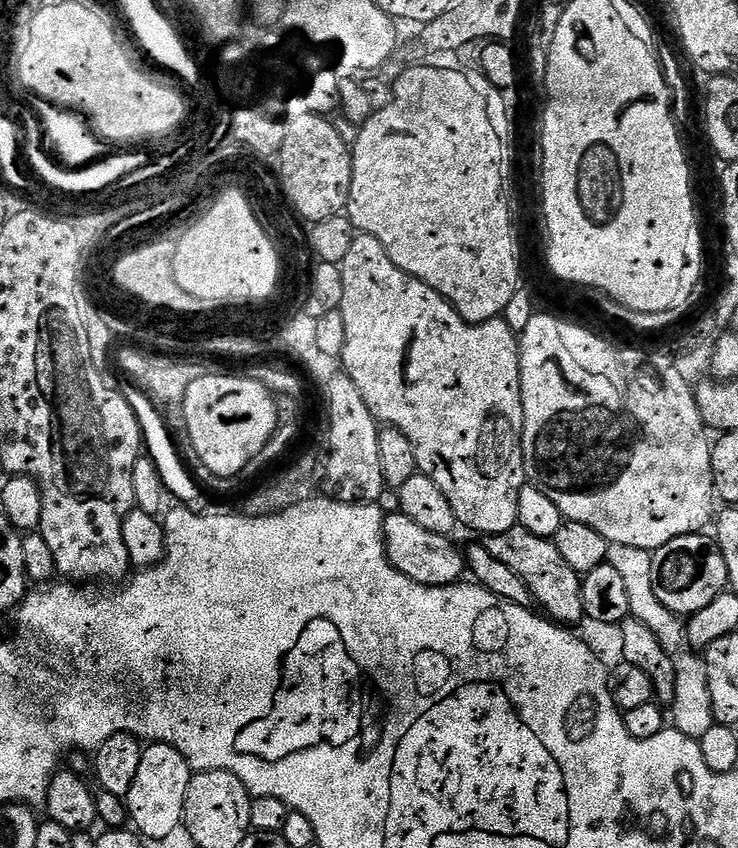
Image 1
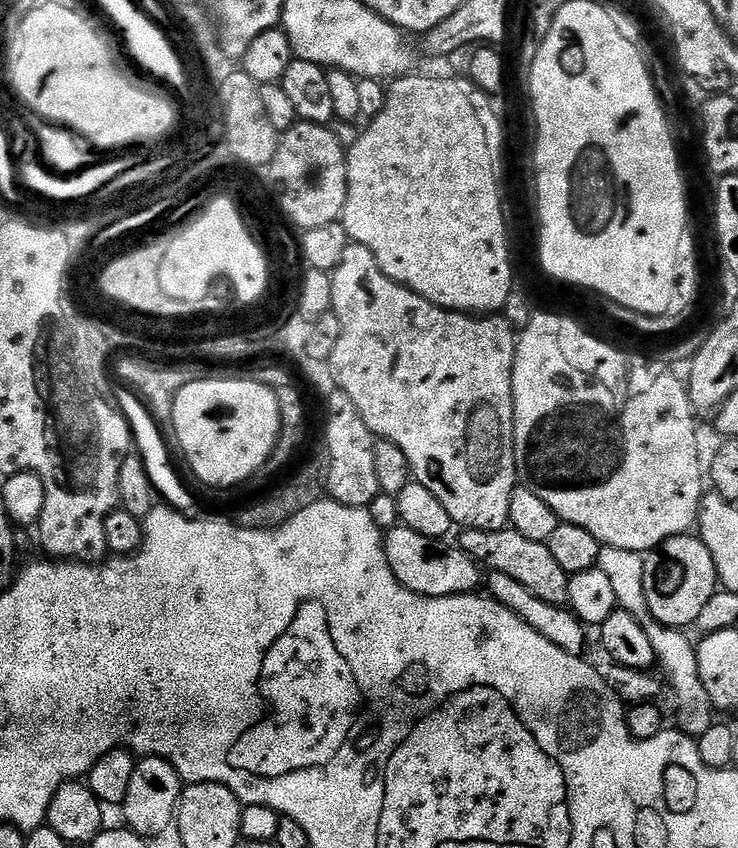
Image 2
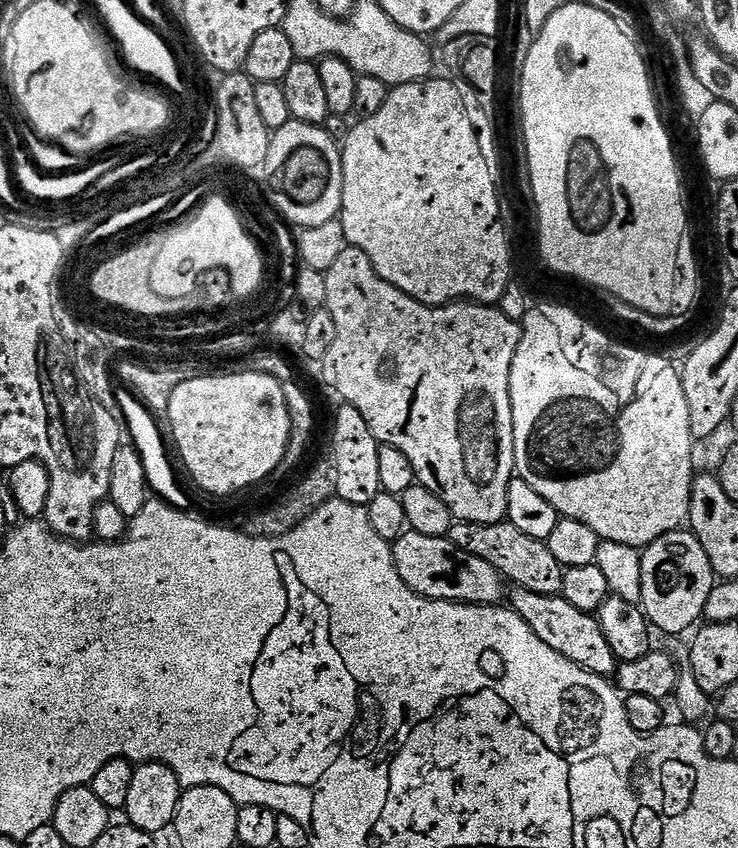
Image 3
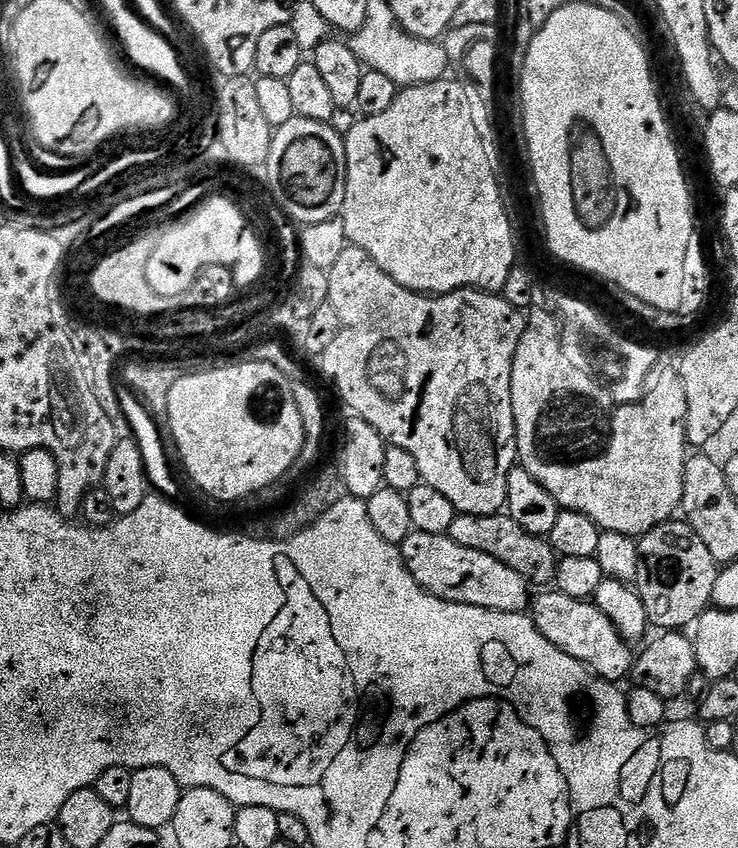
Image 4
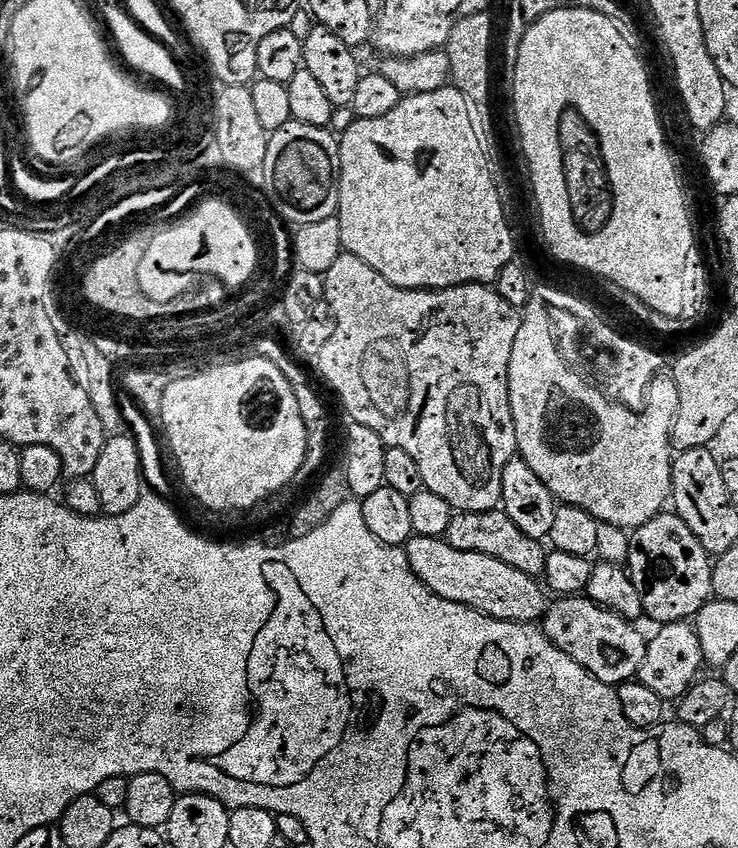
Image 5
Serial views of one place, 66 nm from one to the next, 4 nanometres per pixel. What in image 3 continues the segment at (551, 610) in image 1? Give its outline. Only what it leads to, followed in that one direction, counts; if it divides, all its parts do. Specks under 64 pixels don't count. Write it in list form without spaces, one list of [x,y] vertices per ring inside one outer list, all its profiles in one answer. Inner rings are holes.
[[[465,520],[453,523],[447,539],[454,546],[466,550],[466,554],[474,554],[474,558],[482,558],[482,562],[490,562],[494,570],[498,570],[509,585],[534,590],[534,594],[558,596],[562,590],[564,567],[550,554],[547,543],[538,538],[530,538],[530,534],[522,534],[518,526],[507,522],[499,524],[479,524]]]

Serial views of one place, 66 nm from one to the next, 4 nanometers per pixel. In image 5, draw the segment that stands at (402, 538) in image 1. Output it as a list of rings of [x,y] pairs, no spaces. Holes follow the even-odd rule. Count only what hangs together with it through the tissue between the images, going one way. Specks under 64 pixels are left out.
[[[414,535],[407,543],[406,551],[414,574],[442,598],[506,622],[536,624],[543,621],[550,600],[537,577],[522,574],[522,570],[514,570],[514,566],[506,566],[506,562],[498,562],[498,558],[486,554],[454,550],[444,538],[435,540]]]

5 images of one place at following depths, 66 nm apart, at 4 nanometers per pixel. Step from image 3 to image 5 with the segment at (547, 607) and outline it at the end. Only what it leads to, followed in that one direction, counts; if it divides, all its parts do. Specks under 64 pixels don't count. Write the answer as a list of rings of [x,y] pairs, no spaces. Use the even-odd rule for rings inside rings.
[[[584,594],[553,599],[542,621],[544,635],[560,650],[570,654],[578,666],[594,674],[598,682],[613,686],[626,684],[640,675],[640,667],[648,650],[648,640],[636,627],[633,621],[598,606]]]

